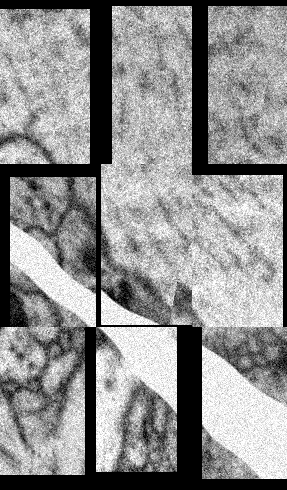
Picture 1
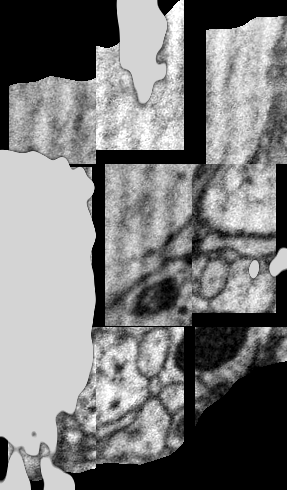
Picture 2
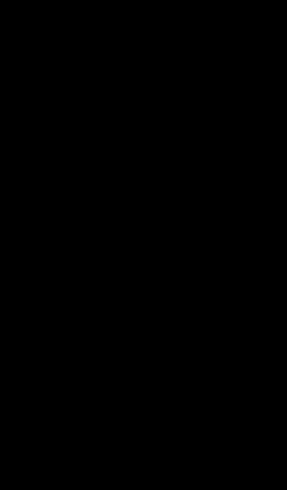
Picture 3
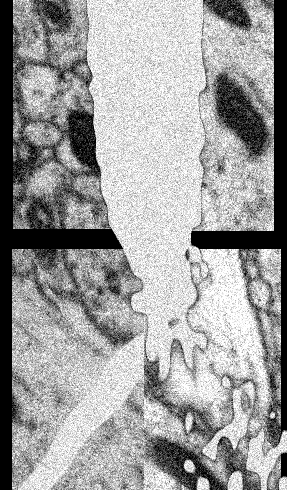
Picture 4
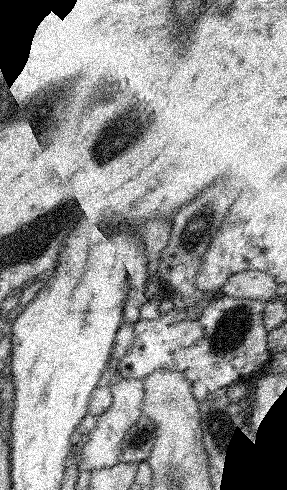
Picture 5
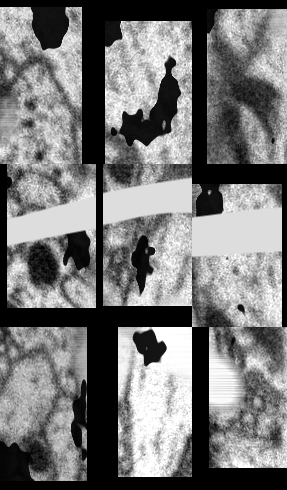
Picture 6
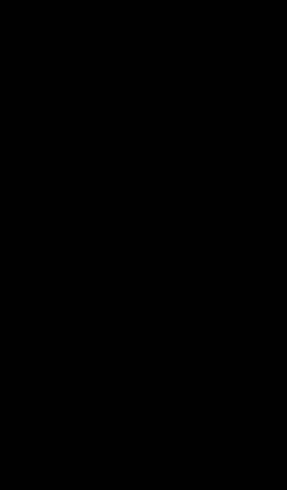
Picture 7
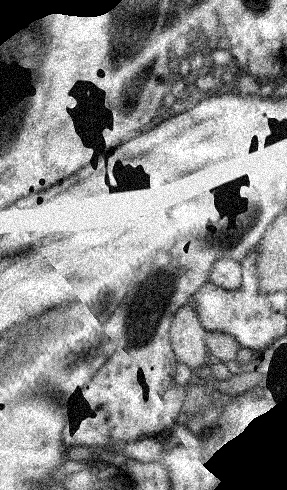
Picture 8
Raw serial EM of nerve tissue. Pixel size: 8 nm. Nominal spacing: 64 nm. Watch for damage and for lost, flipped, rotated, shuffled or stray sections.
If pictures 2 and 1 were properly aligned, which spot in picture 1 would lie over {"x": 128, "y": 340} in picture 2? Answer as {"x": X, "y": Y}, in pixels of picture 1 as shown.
{"x": 57, "y": 229}

